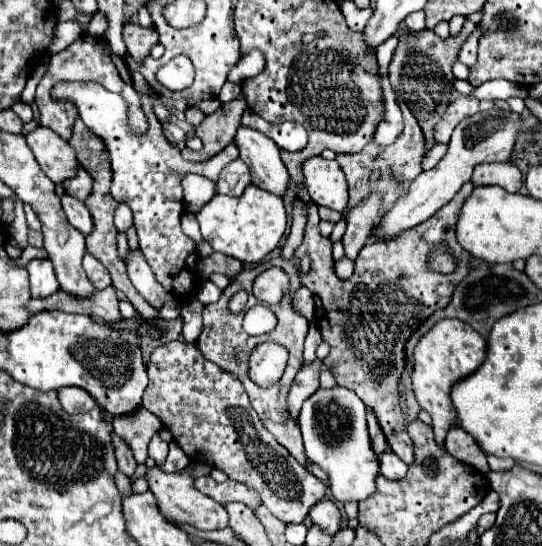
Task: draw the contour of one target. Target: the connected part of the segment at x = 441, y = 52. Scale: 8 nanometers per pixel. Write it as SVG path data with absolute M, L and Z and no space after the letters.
M466 19L464 30L456 38L442 40L432 30L424 30L420 34L404 34L404 36L400 36L398 48L394 50L388 76L390 76L396 96L408 104L410 112L416 116L420 128L424 130L426 150L430 150L436 144L432 140L432 126L436 124L436 120L440 120L440 116L444 114L444 108L450 104L452 94L454 94L452 64L458 58L460 44L474 28L476 28L476 24Z

